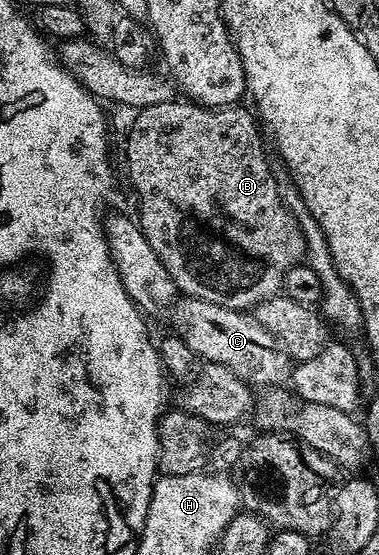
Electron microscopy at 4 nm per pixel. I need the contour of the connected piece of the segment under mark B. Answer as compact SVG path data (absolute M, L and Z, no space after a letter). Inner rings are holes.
M187 99L154 103L133 116L124 157L140 204L139 227L177 290L185 297L218 303L218 307L252 311L283 290L286 275L304 261L306 243L298 219L278 195L273 166L268 166L260 146L261 126L253 110L242 106L206 109Z

